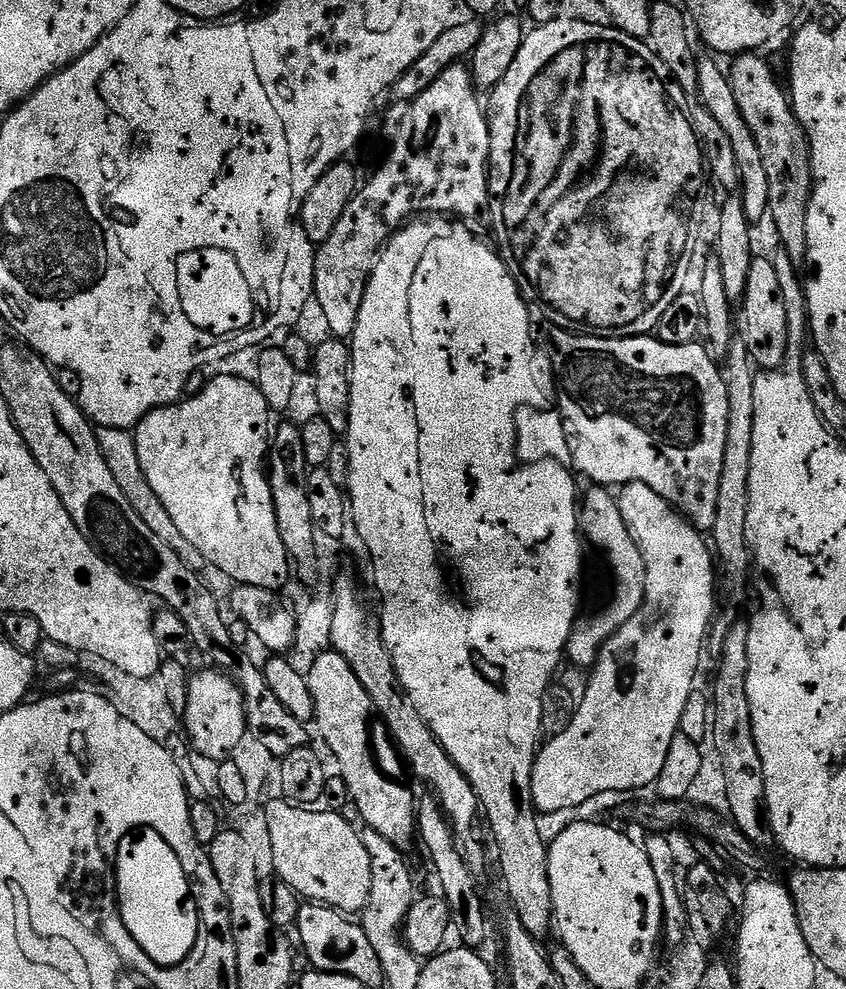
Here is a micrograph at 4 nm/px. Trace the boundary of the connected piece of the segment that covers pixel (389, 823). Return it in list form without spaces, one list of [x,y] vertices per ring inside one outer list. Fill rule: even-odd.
[[[334,650],[317,655],[312,661],[312,669],[306,672],[310,694],[315,708],[314,724],[320,727],[320,736],[328,743],[330,751],[340,763],[339,775],[343,776],[349,788],[351,803],[356,804],[360,816],[367,827],[373,828],[386,842],[395,848],[408,850],[412,840],[417,839],[416,814],[418,811],[417,793],[412,793],[404,784],[396,780],[387,780],[376,769],[372,761],[372,750],[368,746],[368,719],[374,716],[372,700],[366,694],[358,674]]]

